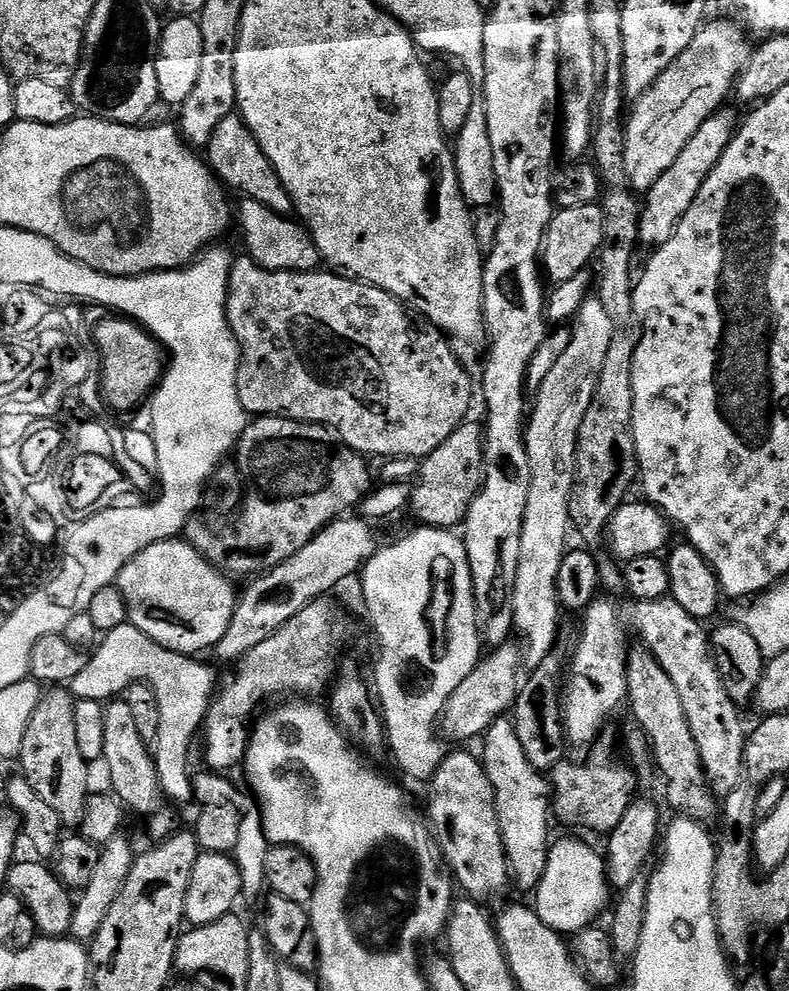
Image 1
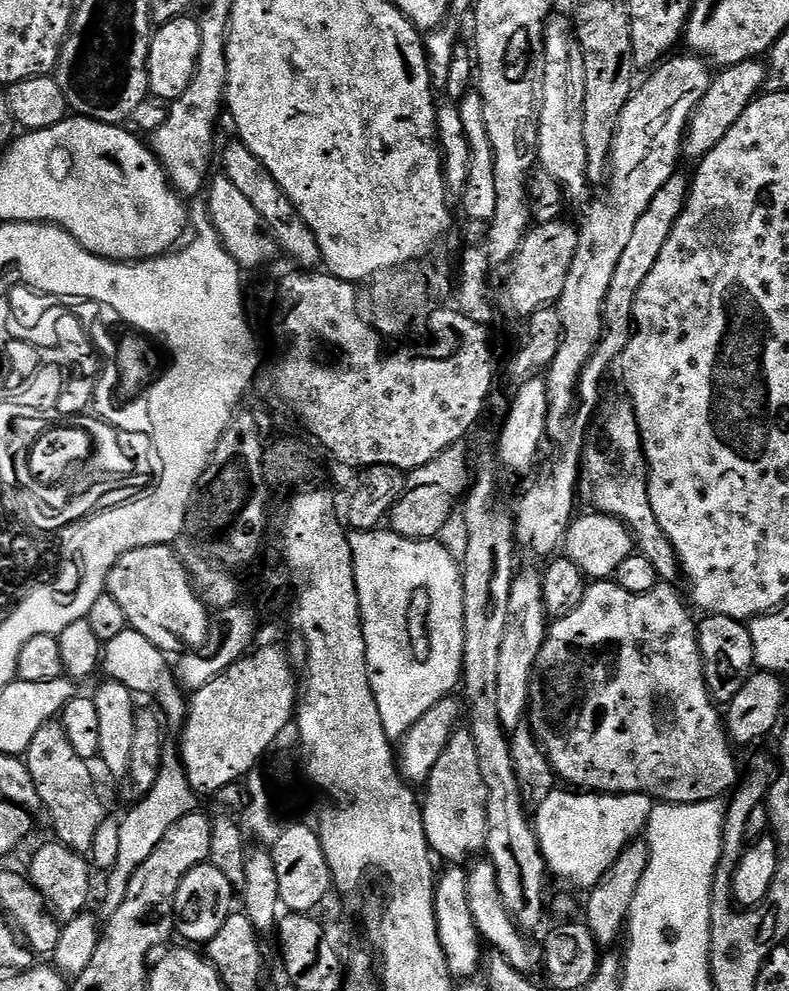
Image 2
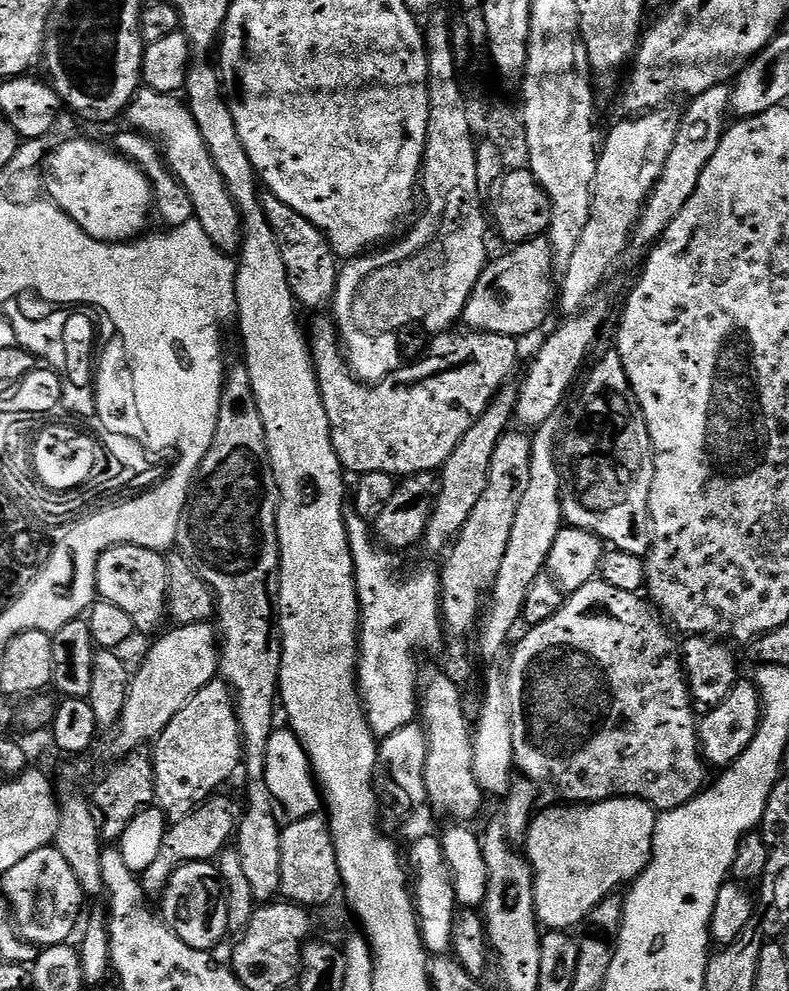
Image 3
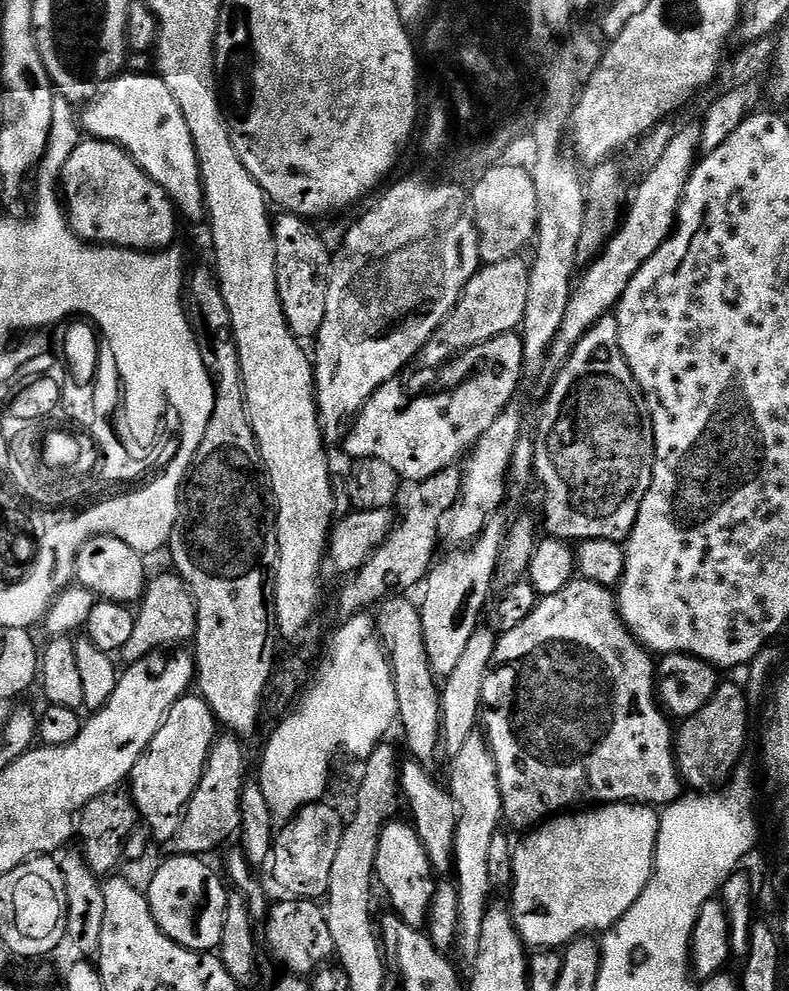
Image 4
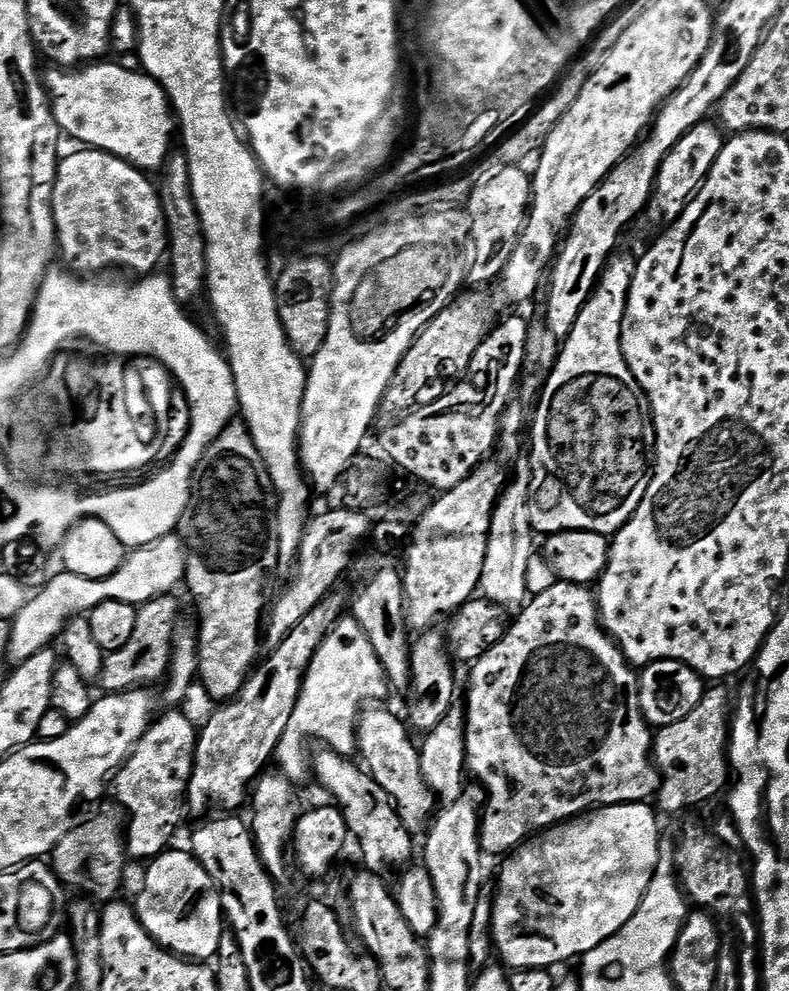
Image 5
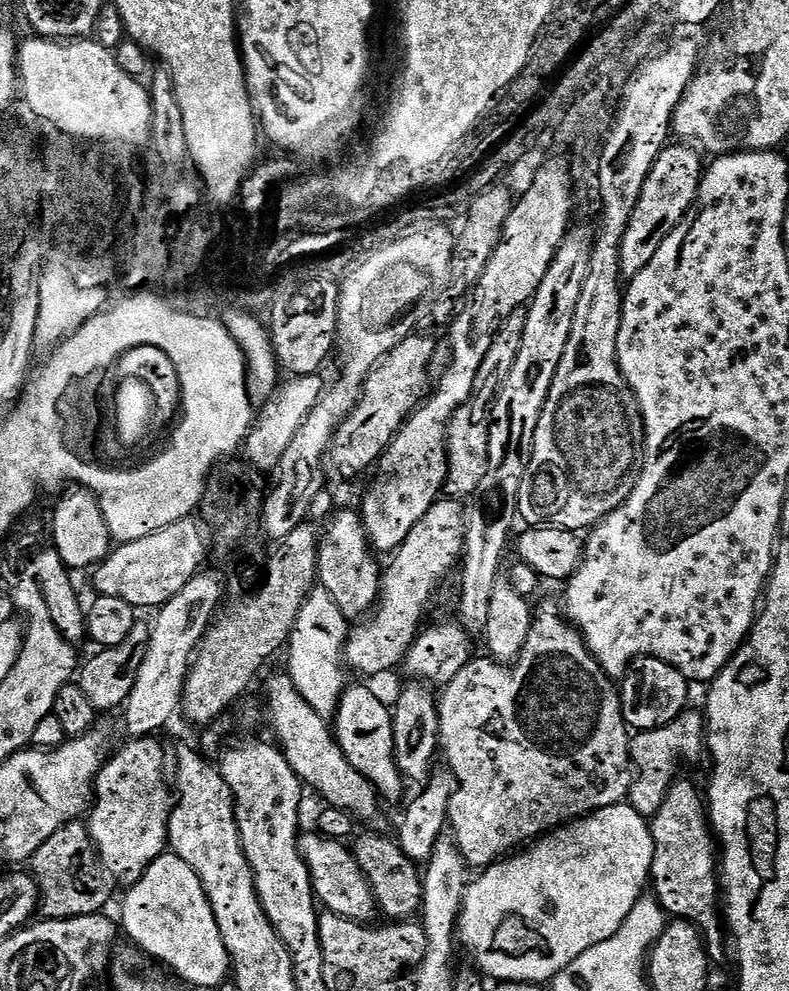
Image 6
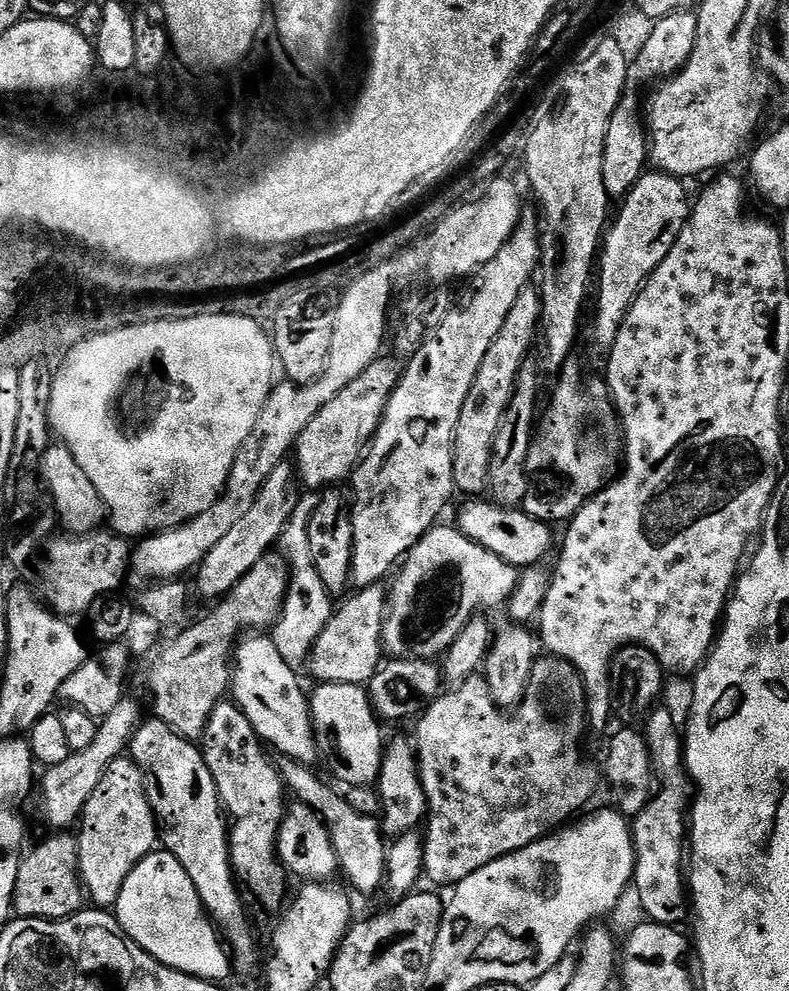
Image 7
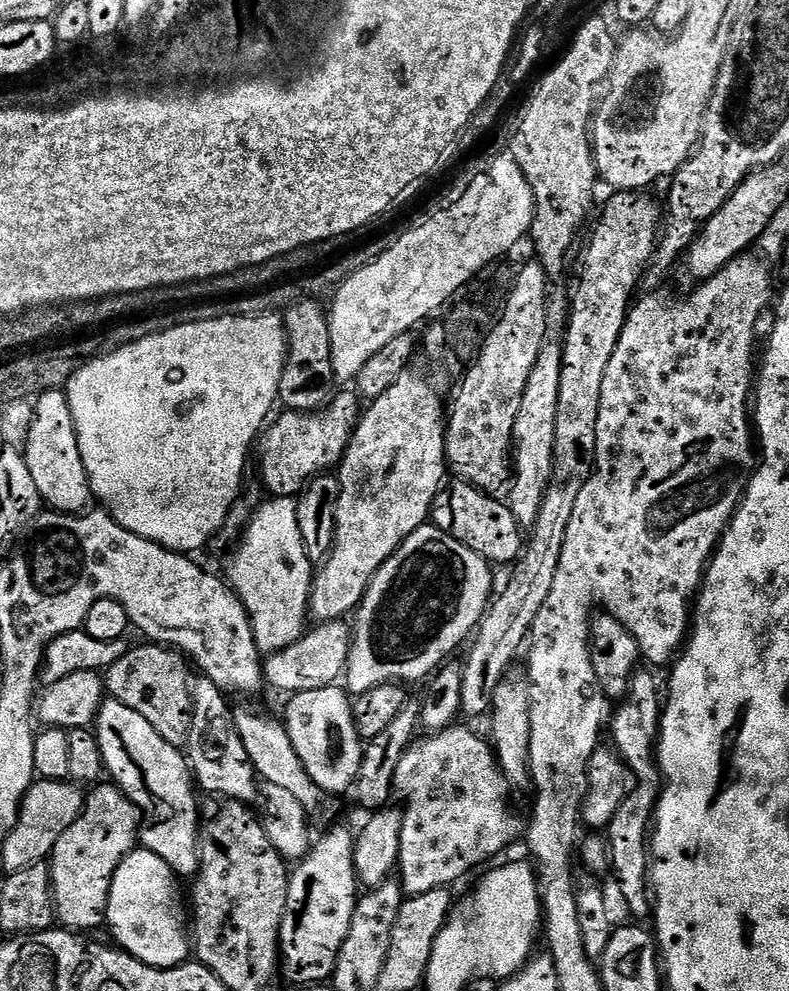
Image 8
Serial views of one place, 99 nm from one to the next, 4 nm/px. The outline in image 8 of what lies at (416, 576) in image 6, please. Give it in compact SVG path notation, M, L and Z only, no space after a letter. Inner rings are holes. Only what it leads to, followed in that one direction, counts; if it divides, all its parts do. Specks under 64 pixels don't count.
M330 620L315 625L316 629L305 631L304 637L280 652L271 653L263 661L264 679L267 687L277 688L280 692L295 694L306 690L331 688L336 680L345 675L348 667L350 647L350 628L344 620Z

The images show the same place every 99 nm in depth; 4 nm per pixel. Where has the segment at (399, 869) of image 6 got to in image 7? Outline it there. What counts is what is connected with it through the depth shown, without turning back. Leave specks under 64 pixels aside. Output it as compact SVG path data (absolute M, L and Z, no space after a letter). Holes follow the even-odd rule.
M281 759L278 764L280 779L284 781L285 789L296 795L295 799L312 808L323 820L330 834L330 842L334 846L336 863L339 871L344 872L346 879L352 883L353 893L361 892L364 896L372 896L381 891L384 886L384 867L386 866L386 838L382 833L382 824L375 815L358 813L347 802L344 794L336 793L324 780L319 780L312 773L313 769L297 760Z

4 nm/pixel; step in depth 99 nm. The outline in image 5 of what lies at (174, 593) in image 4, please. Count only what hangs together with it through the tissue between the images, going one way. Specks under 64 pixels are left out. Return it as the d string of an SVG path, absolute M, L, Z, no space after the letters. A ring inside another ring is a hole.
M169 594L159 596L157 600L151 600L148 604L139 605L134 622L134 634L130 634L130 642L122 646L122 650L107 653L104 657L104 669L100 675L99 687L104 687L103 691L108 694L117 692L130 692L133 688L144 688L147 680L156 680L165 675L170 667L172 649L174 647L174 637L178 627L176 620L176 599L175 595Z

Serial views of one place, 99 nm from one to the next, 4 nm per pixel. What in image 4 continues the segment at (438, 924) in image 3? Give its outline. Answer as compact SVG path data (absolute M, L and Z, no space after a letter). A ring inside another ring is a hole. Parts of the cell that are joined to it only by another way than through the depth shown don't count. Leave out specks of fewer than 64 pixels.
M396 818L385 824L378 838L375 879L384 887L384 892L388 895L388 900L392 903L391 911L400 919L404 920L412 928L423 929L428 923L428 911L432 909L432 899L436 893L437 877L430 858L426 854L426 846L422 846L422 838L418 838L416 829L411 823L401 821Z

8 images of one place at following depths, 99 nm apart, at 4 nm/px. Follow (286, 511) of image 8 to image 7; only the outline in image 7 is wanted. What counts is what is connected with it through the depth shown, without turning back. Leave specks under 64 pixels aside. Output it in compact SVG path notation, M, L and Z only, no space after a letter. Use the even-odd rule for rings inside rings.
M305 491L287 520L283 534L280 535L278 541L279 551L288 563L289 581L284 606L270 635L274 646L278 646L278 654L282 654L282 658L286 658L288 665L297 670L305 667L318 634L322 634L326 622L330 622L334 611L333 597L326 590L326 586L322 586L322 578L318 578L318 570L314 566L313 556L310 554L309 520L314 514L314 510L320 505L319 491Z

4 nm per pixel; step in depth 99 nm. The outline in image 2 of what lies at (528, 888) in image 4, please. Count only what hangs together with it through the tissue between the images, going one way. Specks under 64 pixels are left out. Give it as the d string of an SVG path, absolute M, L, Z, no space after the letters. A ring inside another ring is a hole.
M554 790L542 802L542 806L534 809L534 827L540 843L540 853L544 855L547 871L552 872L560 880L573 884L576 888L590 890L614 866L618 854L637 839L636 836L645 831L648 819L654 807L652 797L645 792L621 792L619 794L597 794L591 790Z

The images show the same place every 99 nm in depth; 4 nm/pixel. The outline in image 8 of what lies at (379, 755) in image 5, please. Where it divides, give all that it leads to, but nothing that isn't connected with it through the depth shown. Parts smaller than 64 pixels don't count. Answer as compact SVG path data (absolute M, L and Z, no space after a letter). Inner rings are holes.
M343 687L297 692L291 697L288 709L282 715L290 734L290 742L306 766L306 774L329 794L341 794L353 787L359 778L365 745L355 728L353 701ZM341 688L341 689L340 689ZM349 699L349 700L348 700Z

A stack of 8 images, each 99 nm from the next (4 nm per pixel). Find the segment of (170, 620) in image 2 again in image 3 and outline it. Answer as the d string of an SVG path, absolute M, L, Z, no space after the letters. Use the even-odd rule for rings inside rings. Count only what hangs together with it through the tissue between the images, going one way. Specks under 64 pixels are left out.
M119 544L108 548L98 558L96 590L99 599L114 602L114 606L119 606L126 610L126 614L130 614L137 633L155 633L156 623L166 616L168 566L165 557L159 552L133 544Z

